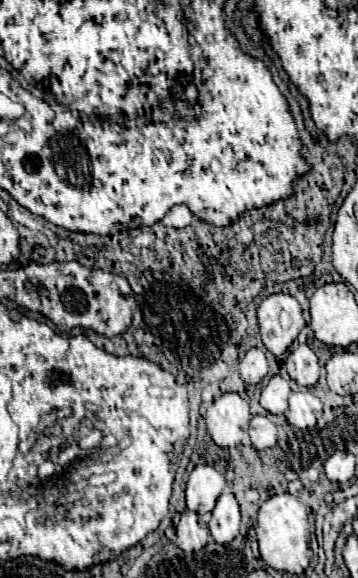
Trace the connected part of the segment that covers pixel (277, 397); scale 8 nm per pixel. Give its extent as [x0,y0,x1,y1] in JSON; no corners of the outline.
[260,375,290,415]

